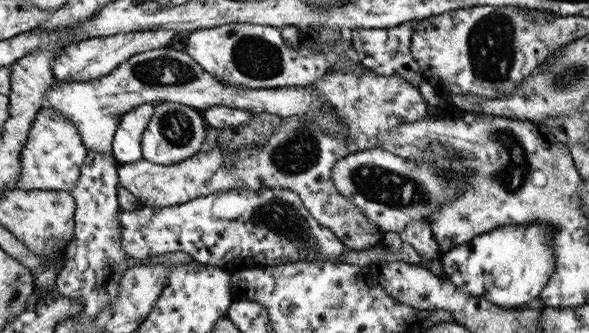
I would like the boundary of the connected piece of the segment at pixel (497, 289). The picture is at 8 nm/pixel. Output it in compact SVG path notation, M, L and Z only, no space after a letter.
M529 223L528 225L507 225L474 236L467 246L459 244L451 252L438 256L445 272L444 277L462 291L471 296L482 296L485 300L497 306L513 308L527 304L529 300L539 297L555 270L553 258L552 230L545 223Z

